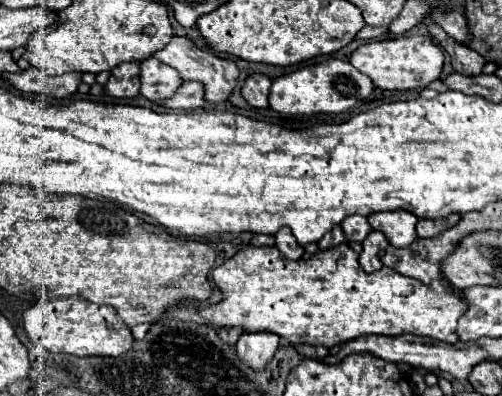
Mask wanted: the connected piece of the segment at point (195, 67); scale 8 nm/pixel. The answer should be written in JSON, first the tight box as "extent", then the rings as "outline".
{"extent":[156,37,238,103],"outline":[[[172,37],[172,41],[168,43],[166,49],[156,53],[156,59],[164,61],[166,65],[174,67],[180,73],[180,79],[184,81],[198,81],[204,85],[204,99],[208,103],[224,103],[228,101],[228,97],[232,95],[236,83],[238,83],[238,67],[234,65],[234,61],[230,59],[222,59],[216,53],[208,51],[208,49],[198,49],[190,39],[186,37]]]}

